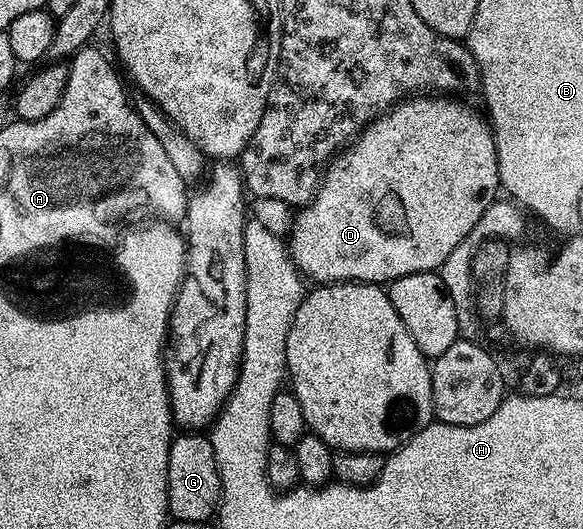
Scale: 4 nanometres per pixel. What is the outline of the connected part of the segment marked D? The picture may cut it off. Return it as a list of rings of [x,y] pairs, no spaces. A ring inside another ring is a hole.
[[[409,96],[397,102],[391,110],[384,111],[380,117],[372,119],[372,121],[356,135],[351,145],[349,145],[343,152],[337,153],[336,157],[328,163],[321,177],[320,186],[316,190],[316,194],[312,197],[312,201],[309,202],[307,206],[299,207],[299,209],[295,211],[292,219],[291,231],[286,238],[286,245],[292,263],[296,265],[296,269],[300,271],[301,275],[303,275],[305,279],[311,280],[311,278],[313,278],[313,283],[316,284],[331,284],[334,282],[371,282],[373,284],[387,284],[396,278],[410,276],[414,272],[426,272],[427,270],[431,270],[433,272],[439,271],[440,266],[446,260],[448,255],[450,255],[450,252],[454,251],[454,248],[458,247],[458,244],[462,244],[464,238],[467,238],[473,228],[475,228],[475,225],[478,224],[479,220],[482,218],[482,214],[486,212],[487,206],[497,200],[498,191],[501,189],[500,173],[498,172],[498,156],[496,155],[496,141],[492,135],[492,128],[489,119],[485,117],[481,111],[480,115],[474,107],[467,106],[464,102],[467,101],[461,100],[456,96]]]

